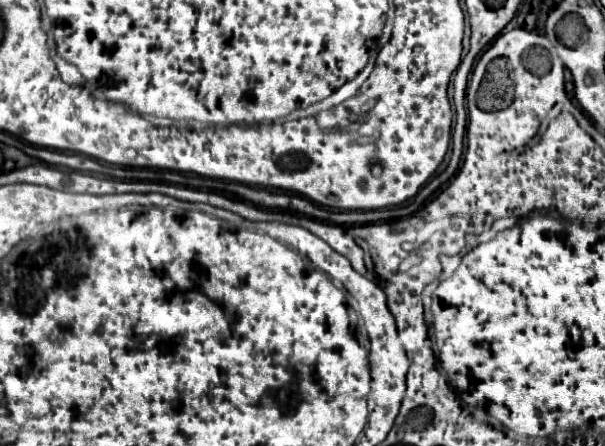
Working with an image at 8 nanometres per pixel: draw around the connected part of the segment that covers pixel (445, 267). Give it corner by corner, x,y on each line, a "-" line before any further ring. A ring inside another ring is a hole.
460,255
455,256
445,256
441,257
442,262
442,277
448,278
454,271
456,267
460,264

